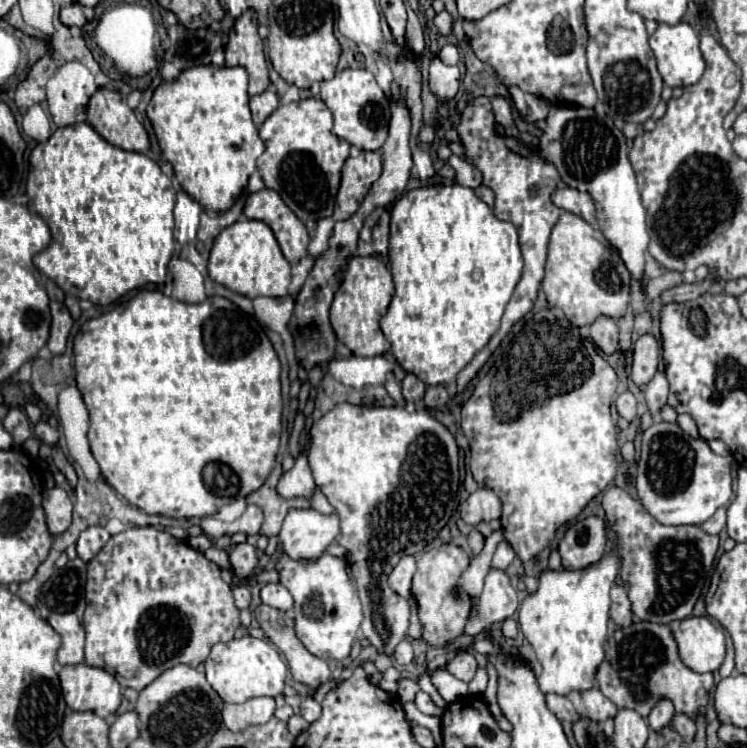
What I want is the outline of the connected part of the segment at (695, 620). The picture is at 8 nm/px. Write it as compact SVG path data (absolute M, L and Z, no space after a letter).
M688 616L674 626L682 662L694 672L714 672L724 660L724 632L706 616Z

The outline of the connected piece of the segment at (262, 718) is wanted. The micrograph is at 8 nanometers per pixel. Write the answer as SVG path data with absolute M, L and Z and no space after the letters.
M262 696L246 700L242 704L224 704L222 720L232 732L240 732L248 726L268 722L274 716L274 710L276 710L274 698Z

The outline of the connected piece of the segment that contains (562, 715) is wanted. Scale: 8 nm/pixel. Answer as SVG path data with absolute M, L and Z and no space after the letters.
M550 694L550 696L548 696L548 708L550 708L560 720L566 720L566 722L576 722L576 720L580 720L580 714L574 710L572 702L570 702L566 696Z

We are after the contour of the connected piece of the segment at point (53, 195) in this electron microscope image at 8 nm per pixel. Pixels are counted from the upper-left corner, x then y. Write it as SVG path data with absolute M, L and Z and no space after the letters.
M90 124L58 128L46 144L38 144L32 150L30 164L32 170L26 181L28 209L38 214L52 232L50 246L34 256L40 272L52 278L64 292L103 307L134 288L166 280L166 268L174 254L173 210L181 188L175 174L170 182L154 160L140 152L112 146Z

